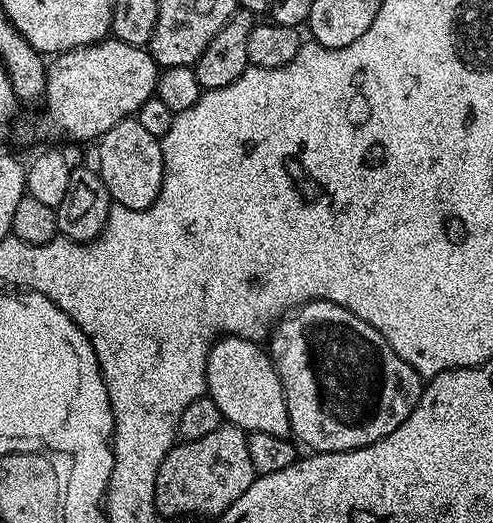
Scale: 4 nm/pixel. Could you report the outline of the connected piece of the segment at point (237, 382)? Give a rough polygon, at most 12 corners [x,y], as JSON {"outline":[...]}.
{"outline":[[218,338],[205,390],[224,422],[290,434],[283,385],[268,350]]}

